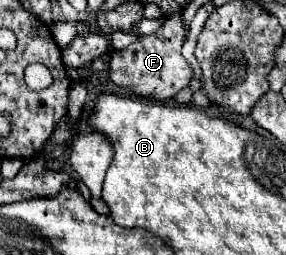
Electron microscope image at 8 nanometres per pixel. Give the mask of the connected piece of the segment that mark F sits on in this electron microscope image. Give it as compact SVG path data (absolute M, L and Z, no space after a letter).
M169 16L159 32L151 36L141 36L127 48L111 52L111 60L109 60L111 82L149 100L169 100L179 90L187 88L193 78L193 72L189 62L181 56L181 46L187 32L181 20L183 20L181 16Z

